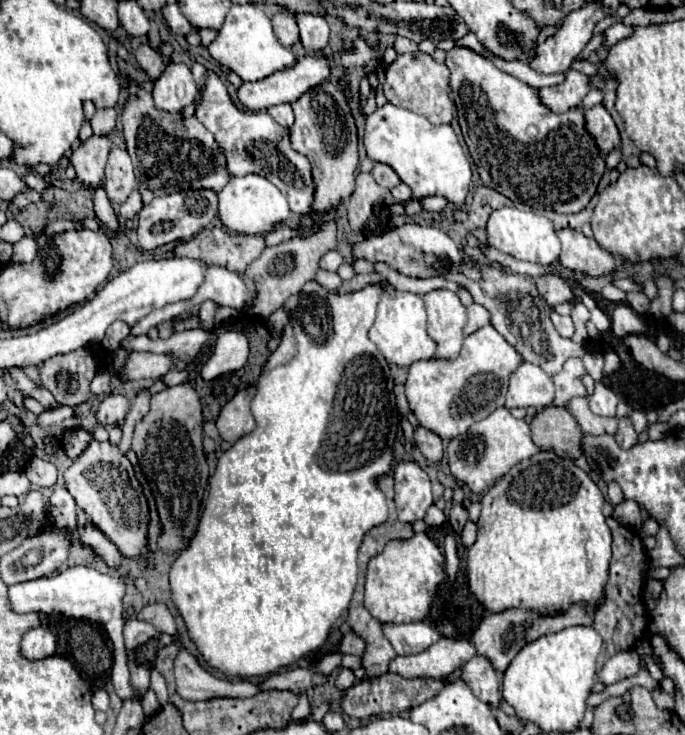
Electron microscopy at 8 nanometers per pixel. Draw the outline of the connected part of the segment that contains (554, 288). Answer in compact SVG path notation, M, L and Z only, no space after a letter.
M552 274L538 278L538 292L546 300L548 306L556 306L556 304L574 300L574 294L572 294L572 288L568 286L568 282L562 280L560 276L552 276Z

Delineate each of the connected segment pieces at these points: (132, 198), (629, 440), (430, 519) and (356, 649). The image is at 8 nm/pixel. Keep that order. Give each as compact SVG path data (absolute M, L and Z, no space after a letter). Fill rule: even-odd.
M134 190L134 192L122 202L122 206L120 206L120 216L122 216L122 218L136 218L138 212L140 212L140 208L142 208L142 200L140 200L138 190Z
M620 418L618 420L618 432L616 432L616 440L622 448L630 448L632 444L636 444L638 434L630 422L630 418Z
M430 506L428 512L426 512L426 516L424 516L424 522L426 522L428 526L440 526L444 520L446 520L444 512L442 512L440 508L436 508L436 506Z
M346 632L346 634L342 636L342 640L340 640L340 652L344 652L344 654L362 656L364 648L366 648L364 640L360 640L354 632Z

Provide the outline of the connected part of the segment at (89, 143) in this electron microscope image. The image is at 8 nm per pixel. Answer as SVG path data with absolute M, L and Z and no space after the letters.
M92 136L76 152L72 152L70 162L82 186L90 190L96 190L98 186L102 186L108 152L110 152L110 142L106 136Z

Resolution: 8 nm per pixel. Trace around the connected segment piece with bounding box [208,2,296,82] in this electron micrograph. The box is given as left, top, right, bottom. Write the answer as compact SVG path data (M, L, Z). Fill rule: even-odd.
M252 2L240 4L240 6L234 4L230 8L226 22L218 30L218 36L210 42L208 52L218 64L236 72L246 82L262 80L262 78L270 76L272 72L278 72L280 68L292 66L292 60L296 60L296 56L290 52L290 48L280 46L280 42L276 40L270 18L262 12L260 6L256 6Z

